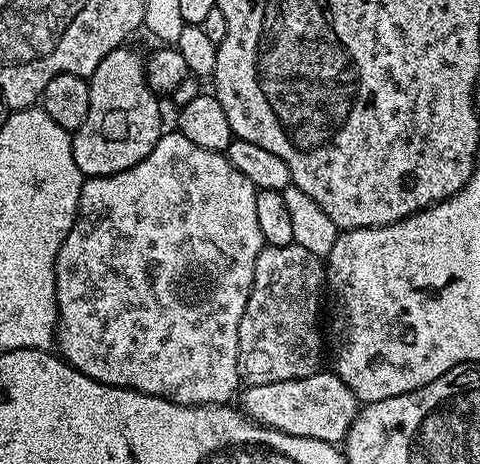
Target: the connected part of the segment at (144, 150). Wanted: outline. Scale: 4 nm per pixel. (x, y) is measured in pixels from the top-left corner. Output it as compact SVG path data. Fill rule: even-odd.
M130 44L117 46L89 76L88 120L73 131L76 168L83 176L119 174L144 160L164 133L159 95L146 82L146 64Z

